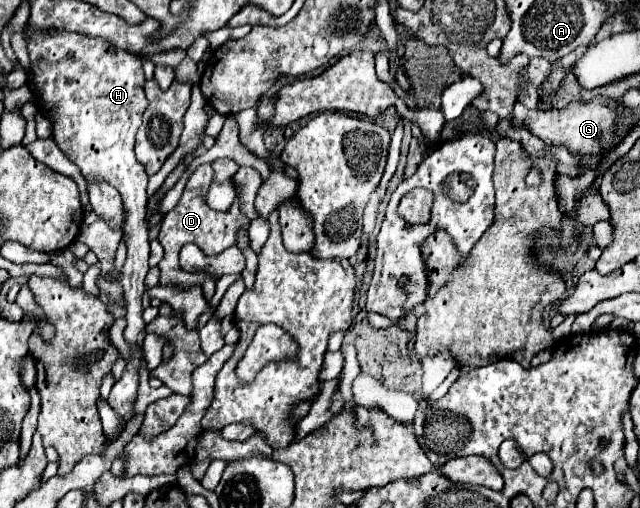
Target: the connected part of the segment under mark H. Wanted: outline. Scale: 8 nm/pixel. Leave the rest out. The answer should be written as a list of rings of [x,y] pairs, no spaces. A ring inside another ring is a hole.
[[[66,31],[32,33],[28,39],[28,53],[32,61],[34,75],[34,103],[52,123],[54,141],[60,151],[74,161],[86,181],[104,181],[116,187],[122,195],[126,209],[126,243],[128,257],[120,271],[120,285],[126,297],[126,329],[124,337],[130,345],[130,361],[122,377],[114,383],[108,403],[120,415],[120,431],[126,429],[128,421],[136,417],[134,403],[138,393],[138,371],[142,365],[142,343],[146,337],[146,323],[142,319],[142,295],[146,291],[144,279],[148,273],[148,227],[144,223],[146,215],[146,185],[148,175],[134,155],[134,135],[142,121],[142,113],[148,105],[144,93],[144,73],[142,59],[126,51],[110,51],[106,41],[88,39]],[[42,45],[42,59],[38,47]]]

